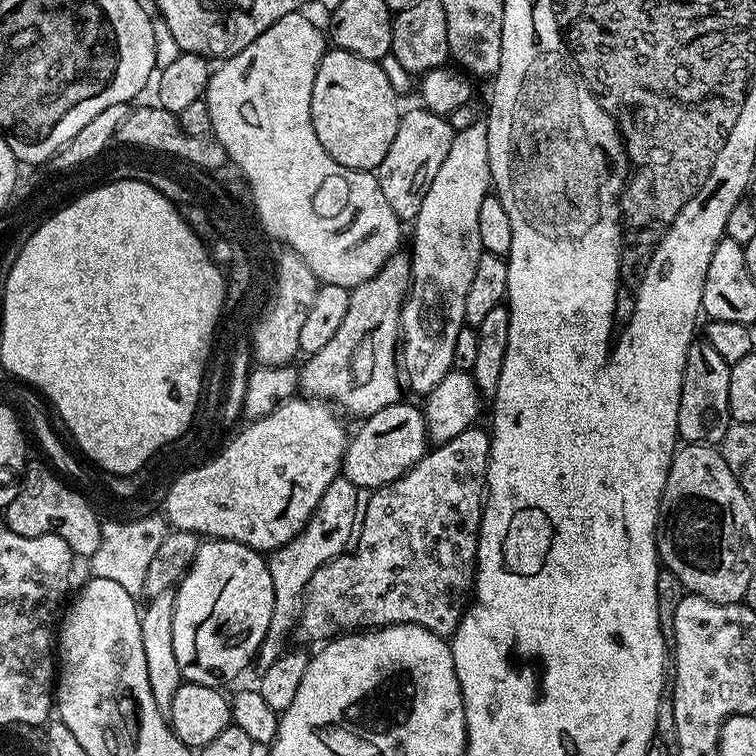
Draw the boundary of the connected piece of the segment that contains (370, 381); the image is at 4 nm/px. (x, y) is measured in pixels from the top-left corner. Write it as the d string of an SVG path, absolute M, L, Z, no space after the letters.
M407 251L396 252L385 262L382 270L374 274L366 282L350 291L350 307L346 310L346 318L342 326L338 326L338 334L330 338L322 350L311 353L308 360L299 369L299 391L305 397L323 400L337 409L349 412L352 416L367 418L378 414L378 410L386 410L386 406L401 403L400 388L402 389L402 373L398 363L398 349L400 346L400 311L404 300L408 296L408 288L412 284L412 261Z

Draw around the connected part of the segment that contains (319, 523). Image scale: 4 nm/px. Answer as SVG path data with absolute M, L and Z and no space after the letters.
M343 476L336 477L319 499L317 514L308 520L307 526L290 542L276 548L267 557L270 578L274 587L274 610L271 611L270 626L256 652L254 668L258 674L265 673L286 650L288 632L299 623L303 609L305 586L314 571L320 569L334 557L343 555L355 537L360 516L360 490Z

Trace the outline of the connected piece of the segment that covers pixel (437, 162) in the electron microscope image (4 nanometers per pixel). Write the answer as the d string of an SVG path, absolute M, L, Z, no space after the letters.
M417 106L401 111L398 122L398 134L386 150L386 158L374 170L378 186L382 190L390 210L401 222L415 221L418 210L422 210L422 201L426 190L430 190L446 154L450 154L450 142L454 135L450 122L443 115L429 111L424 106Z

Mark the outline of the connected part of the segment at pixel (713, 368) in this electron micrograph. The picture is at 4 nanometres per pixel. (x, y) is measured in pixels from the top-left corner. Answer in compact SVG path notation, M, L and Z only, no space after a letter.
M707 340L692 343L686 354L682 378L682 398L678 406L678 436L689 444L719 445L726 430L733 424L730 414L730 365L714 351Z

